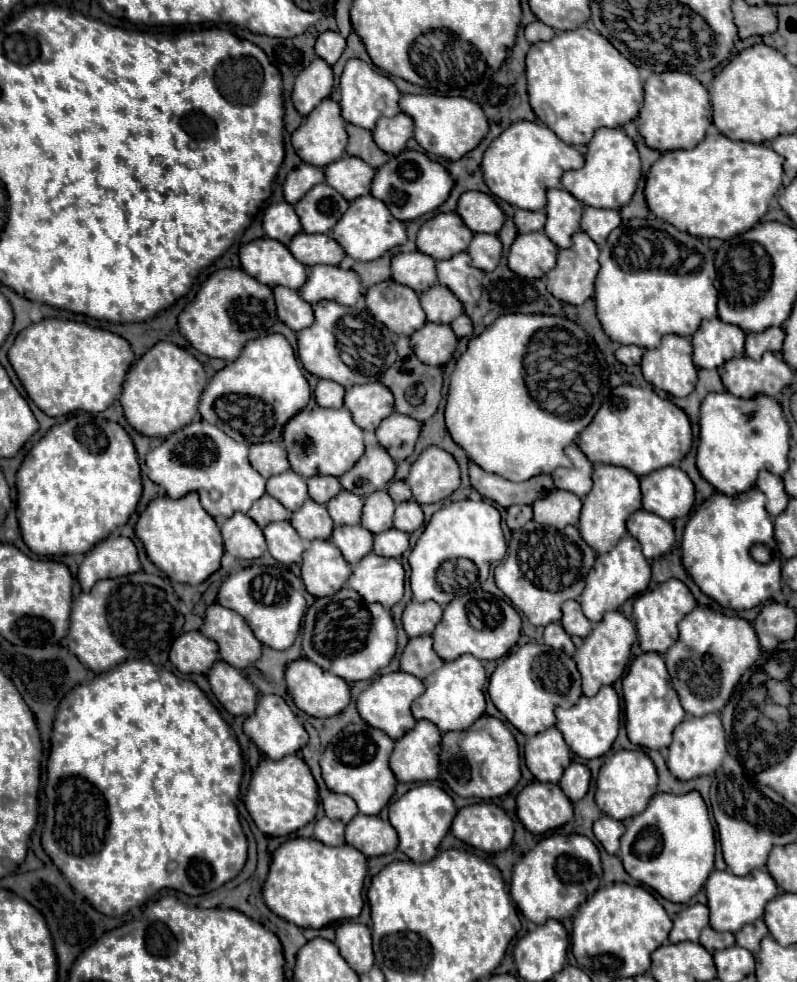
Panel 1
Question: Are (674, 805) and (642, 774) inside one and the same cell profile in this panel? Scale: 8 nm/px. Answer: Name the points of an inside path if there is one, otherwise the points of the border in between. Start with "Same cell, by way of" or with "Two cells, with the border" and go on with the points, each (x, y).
Two cells, with the border (626, 822), (629, 819), (632, 819), (634, 816), (641, 814), (648, 807), (648, 804), (651, 802), (651, 799), (657, 793)

